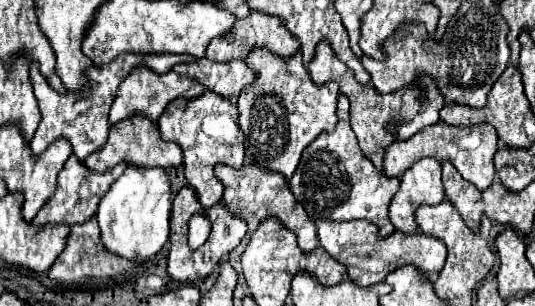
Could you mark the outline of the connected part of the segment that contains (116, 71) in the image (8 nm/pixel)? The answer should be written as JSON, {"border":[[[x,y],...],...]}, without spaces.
{"border":[[[124,52],[124,54],[120,54],[118,58],[114,58],[112,62],[104,64],[104,66],[86,68],[88,82],[84,84],[84,88],[78,90],[78,92],[66,92],[66,94],[58,94],[56,90],[52,90],[52,86],[40,74],[38,62],[32,62],[30,64],[30,82],[32,82],[34,96],[38,98],[38,106],[40,106],[40,114],[42,114],[38,130],[36,130],[34,138],[30,140],[32,152],[40,154],[56,138],[68,138],[72,148],[74,148],[74,154],[80,160],[84,160],[88,154],[92,154],[94,150],[104,146],[104,142],[108,138],[108,130],[110,130],[110,124],[108,124],[110,106],[114,102],[114,96],[116,96],[116,90],[118,90],[120,82],[130,74],[130,70],[134,66],[146,64],[154,72],[166,74],[166,72],[172,70],[172,66],[176,66],[180,62],[192,62],[192,60],[196,60],[196,58],[192,58],[190,54],[136,54],[136,52]]]}

